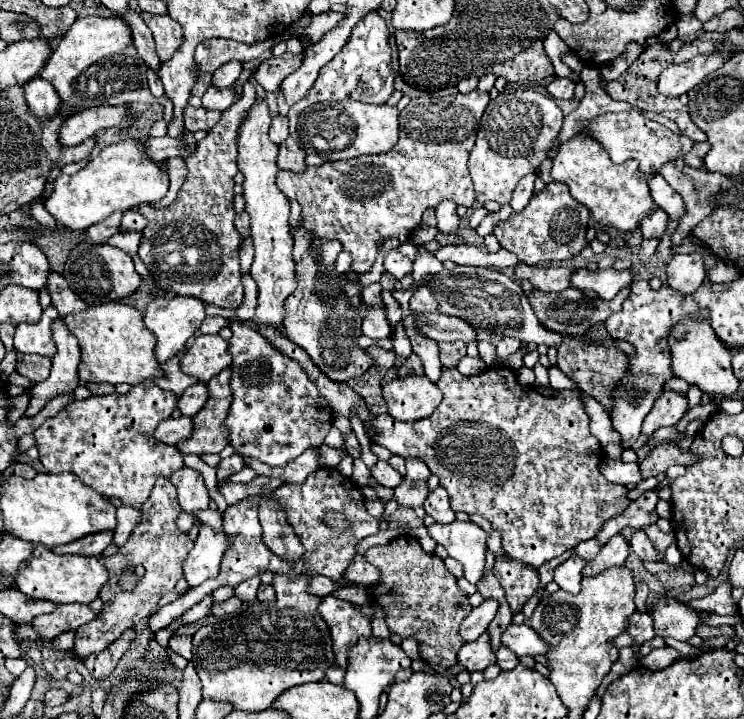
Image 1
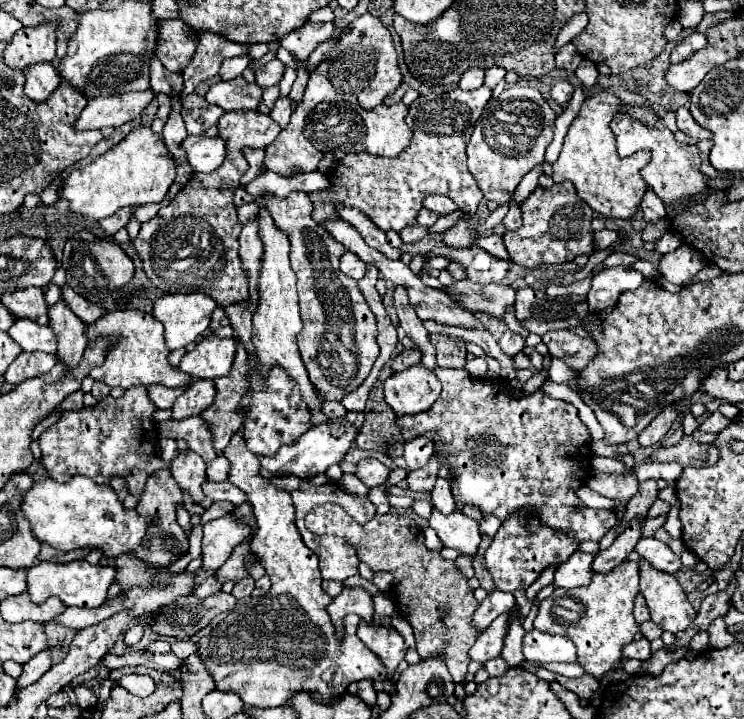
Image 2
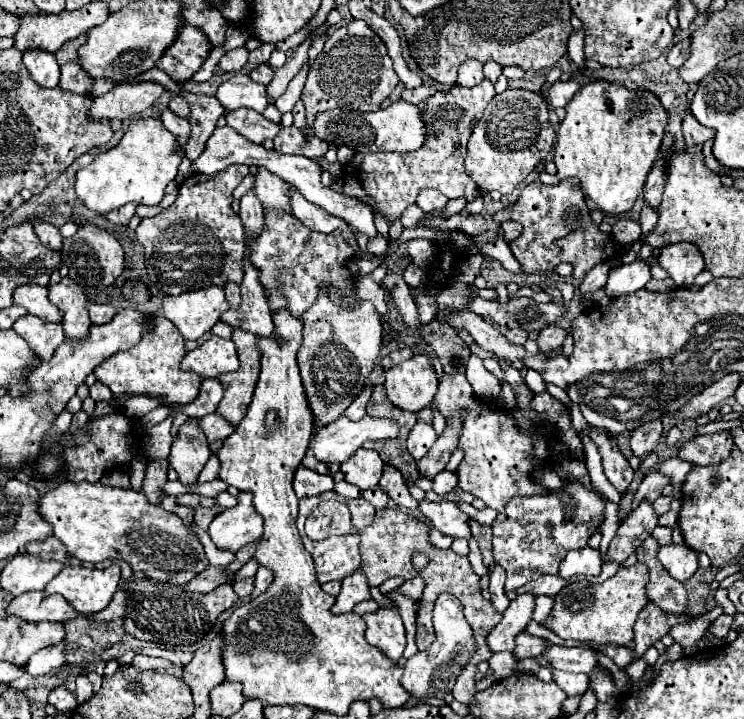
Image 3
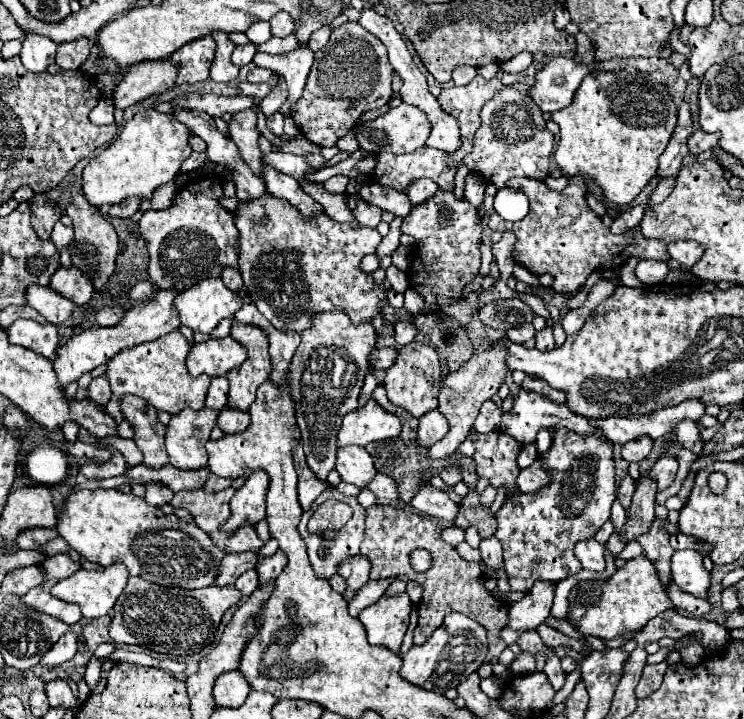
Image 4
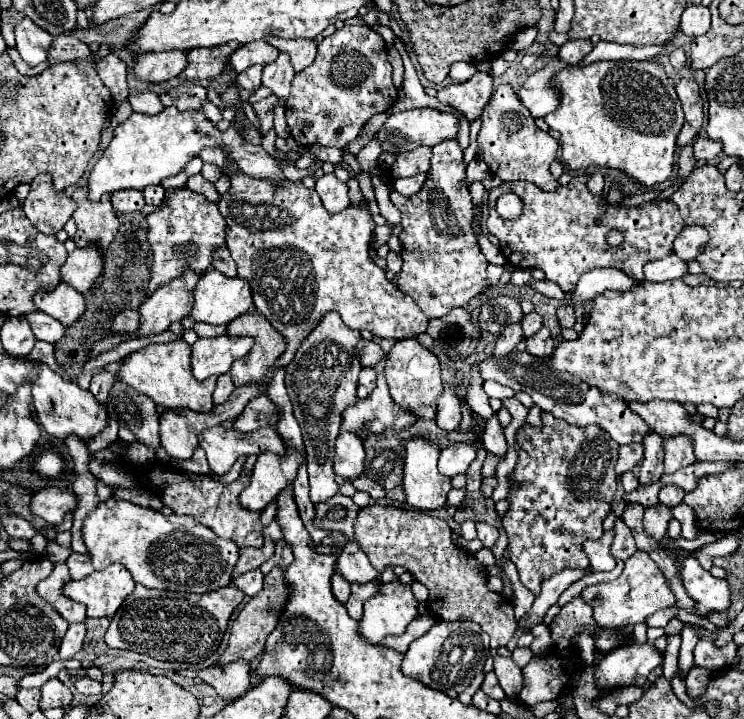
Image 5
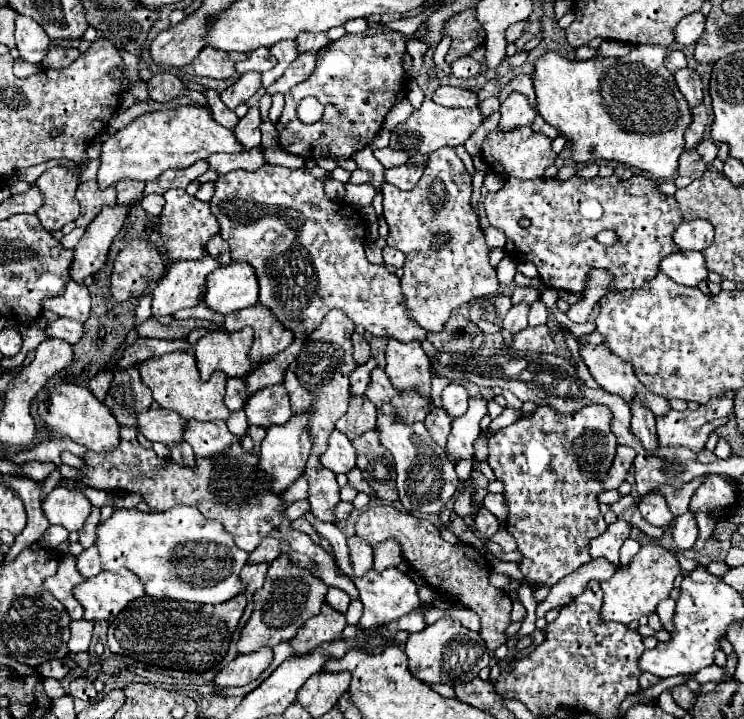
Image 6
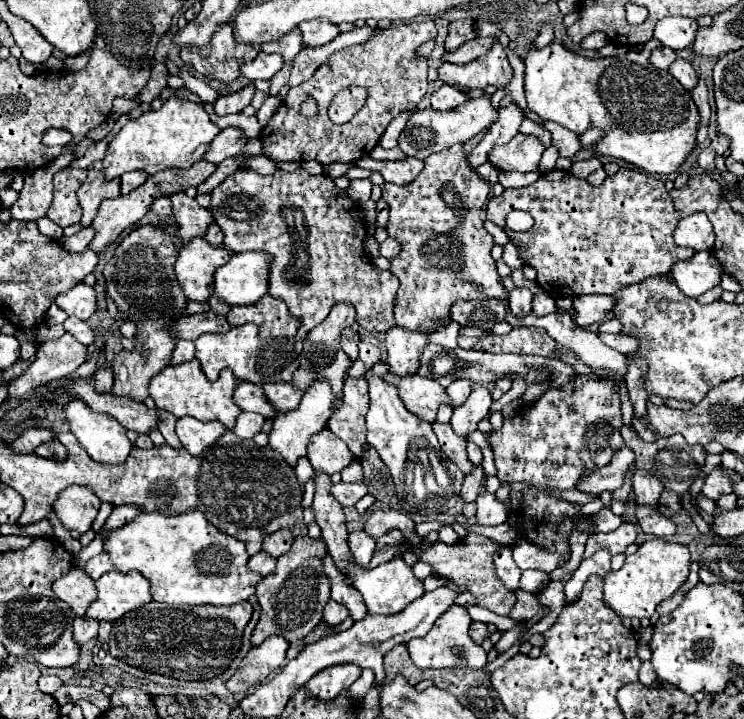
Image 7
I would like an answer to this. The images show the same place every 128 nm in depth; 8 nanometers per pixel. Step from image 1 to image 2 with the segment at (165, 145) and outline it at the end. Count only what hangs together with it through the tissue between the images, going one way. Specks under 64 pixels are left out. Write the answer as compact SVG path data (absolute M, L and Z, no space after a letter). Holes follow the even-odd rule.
M186 136L180 148L186 152L186 158L194 172L214 172L226 154L226 146L222 138L206 138L206 136Z

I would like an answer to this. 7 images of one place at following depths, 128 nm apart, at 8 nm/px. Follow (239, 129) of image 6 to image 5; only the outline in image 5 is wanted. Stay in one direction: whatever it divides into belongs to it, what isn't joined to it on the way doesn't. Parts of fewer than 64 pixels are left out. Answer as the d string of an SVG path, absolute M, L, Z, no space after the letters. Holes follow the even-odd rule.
M270 94L268 98L264 98L264 100L260 100L260 102L254 104L254 110L258 112L258 118L260 118L260 122L262 122L262 128L260 128L260 134L262 134L262 136L272 128L276 104L278 104L278 96L276 96L276 94Z

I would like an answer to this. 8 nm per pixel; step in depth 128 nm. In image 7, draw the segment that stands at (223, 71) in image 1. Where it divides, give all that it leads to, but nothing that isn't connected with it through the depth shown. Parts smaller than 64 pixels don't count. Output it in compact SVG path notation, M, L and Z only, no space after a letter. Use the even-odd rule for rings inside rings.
M258 52L258 56L252 62L240 66L240 72L250 80L270 80L282 68L282 64L284 62L280 54Z

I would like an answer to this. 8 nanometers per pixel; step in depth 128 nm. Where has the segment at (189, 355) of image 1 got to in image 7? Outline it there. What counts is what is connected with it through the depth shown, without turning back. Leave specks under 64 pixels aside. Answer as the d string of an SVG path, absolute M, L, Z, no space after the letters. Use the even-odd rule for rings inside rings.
M256 324L234 326L224 334L202 334L194 340L196 358L202 364L202 372L210 382L218 378L222 368L230 368L238 380L246 380L252 384L266 382L290 382L292 372L298 368L298 356L302 352L302 340L262 340L258 338ZM280 348L284 348L284 376L280 376Z

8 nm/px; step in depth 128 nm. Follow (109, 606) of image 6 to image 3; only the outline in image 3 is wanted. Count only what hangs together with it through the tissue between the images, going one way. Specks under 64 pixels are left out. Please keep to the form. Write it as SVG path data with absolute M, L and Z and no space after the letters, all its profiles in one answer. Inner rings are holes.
M64 566L42 592L64 596L78 614L94 614L106 608L118 590L120 568L108 566L104 570L88 566Z

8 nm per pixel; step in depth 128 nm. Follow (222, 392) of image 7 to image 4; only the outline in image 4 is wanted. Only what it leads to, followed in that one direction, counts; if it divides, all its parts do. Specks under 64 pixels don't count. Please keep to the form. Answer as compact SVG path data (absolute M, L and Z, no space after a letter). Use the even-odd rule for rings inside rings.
M176 328L154 342L140 344L140 346L134 346L134 348L128 348L128 350L116 354L112 360L108 360L106 374L104 374L112 388L112 398L106 404L106 412L116 422L122 422L120 404L122 404L124 396L138 396L138 398L146 400L148 404L152 404L156 410L166 410L170 414L182 412L184 408L192 408L192 410L204 408L210 377L188 374L188 370L184 366L188 352L190 352L190 344Z

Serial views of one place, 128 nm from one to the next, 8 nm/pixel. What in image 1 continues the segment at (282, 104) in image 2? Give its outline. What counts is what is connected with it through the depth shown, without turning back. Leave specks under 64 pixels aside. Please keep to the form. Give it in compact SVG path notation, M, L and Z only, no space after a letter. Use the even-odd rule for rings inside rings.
M276 116L272 118L272 126L270 126L270 140L276 144L282 144L288 138L288 120L284 116Z

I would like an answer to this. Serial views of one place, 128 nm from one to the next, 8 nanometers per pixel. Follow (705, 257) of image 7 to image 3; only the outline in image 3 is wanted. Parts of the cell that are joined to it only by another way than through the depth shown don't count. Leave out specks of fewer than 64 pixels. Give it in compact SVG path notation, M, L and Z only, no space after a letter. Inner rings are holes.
M636 260L632 264L622 264L618 268L612 268L608 274L608 282L602 286L602 292L612 300L618 296L634 294L650 280L650 266L642 260Z

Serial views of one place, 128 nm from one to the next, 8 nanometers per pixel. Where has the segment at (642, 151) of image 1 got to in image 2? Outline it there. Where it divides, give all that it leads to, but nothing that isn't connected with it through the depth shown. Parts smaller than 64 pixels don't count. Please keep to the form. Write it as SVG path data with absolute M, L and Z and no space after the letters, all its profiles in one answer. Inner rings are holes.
M618 112L610 124L614 136L616 136L616 148L618 148L618 154L624 158L624 156L630 156L638 150L650 150L652 154L652 160L648 166L644 166L640 170L644 182L654 190L654 194L664 202L664 204L670 204L674 200L680 200L680 198L690 198L690 196L696 196L704 190L704 186L708 184L708 178L698 170L702 160L698 156L698 148L692 146L692 144L682 144L674 138L674 134L664 128L664 126L656 126L656 128L648 128L644 122L632 118L630 114L624 114L624 112Z

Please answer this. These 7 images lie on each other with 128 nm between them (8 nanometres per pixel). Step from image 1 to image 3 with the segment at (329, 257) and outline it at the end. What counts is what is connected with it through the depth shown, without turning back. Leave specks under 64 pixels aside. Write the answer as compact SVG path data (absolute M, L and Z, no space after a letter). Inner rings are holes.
M260 168L256 174L256 186L254 192L260 198L264 208L278 208L284 212L292 212L292 204L288 200L290 184L284 184L278 176L272 176L266 168ZM320 286L316 302L302 316L304 342L298 350L298 366L300 366L300 374L302 374L302 382L306 388L312 414L316 416L316 426L334 422L338 416L344 414L348 404L364 390L366 386L364 382L374 368L374 360L378 358L380 344L382 344L382 320L372 302L356 300L356 304L352 306L344 306L344 304L340 306L330 300L330 290L328 292L326 290L328 290L326 286Z

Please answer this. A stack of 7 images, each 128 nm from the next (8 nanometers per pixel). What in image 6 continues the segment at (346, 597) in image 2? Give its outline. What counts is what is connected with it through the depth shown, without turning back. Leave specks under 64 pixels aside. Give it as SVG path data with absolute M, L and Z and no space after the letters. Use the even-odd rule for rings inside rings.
M358 536L348 538L348 550L354 576L364 576L372 570L372 548L364 540L360 540Z

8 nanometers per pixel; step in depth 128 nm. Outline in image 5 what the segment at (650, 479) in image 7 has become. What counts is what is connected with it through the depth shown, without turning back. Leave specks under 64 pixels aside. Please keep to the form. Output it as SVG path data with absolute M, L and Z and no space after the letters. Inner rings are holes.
M664 504L646 508L644 512L644 530L648 532L648 536L652 536L654 540L662 540L668 536L668 522L670 522L672 514L670 508Z

